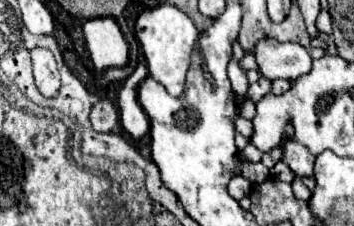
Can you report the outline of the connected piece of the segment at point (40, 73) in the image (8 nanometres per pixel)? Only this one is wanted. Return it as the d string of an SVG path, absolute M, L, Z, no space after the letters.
M35 48L31 52L31 60L33 60L33 76L39 92L45 98L55 98L59 94L61 84L59 84L59 70L53 54L45 48Z

